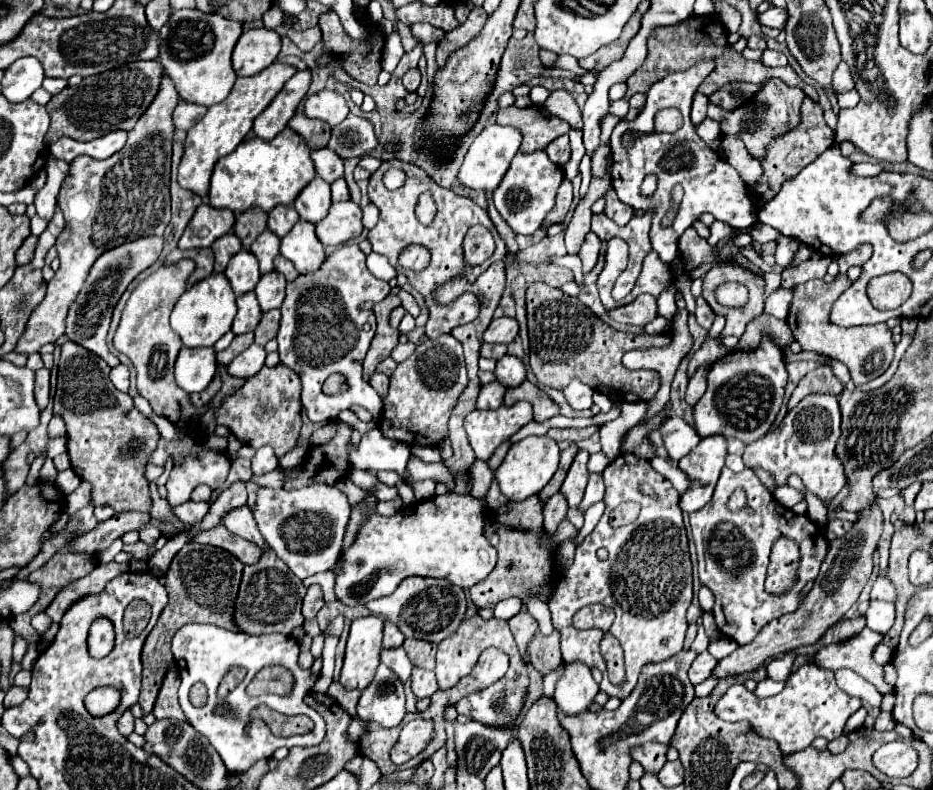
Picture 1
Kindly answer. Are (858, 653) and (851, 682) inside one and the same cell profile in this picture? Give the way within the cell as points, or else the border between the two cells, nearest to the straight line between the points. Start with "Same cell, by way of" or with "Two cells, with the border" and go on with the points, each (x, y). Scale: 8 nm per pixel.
Two cells, with the border (834, 672), (842, 668), (851, 669), (851, 671), (861, 675), (866, 681), (874, 685), (883, 695)

